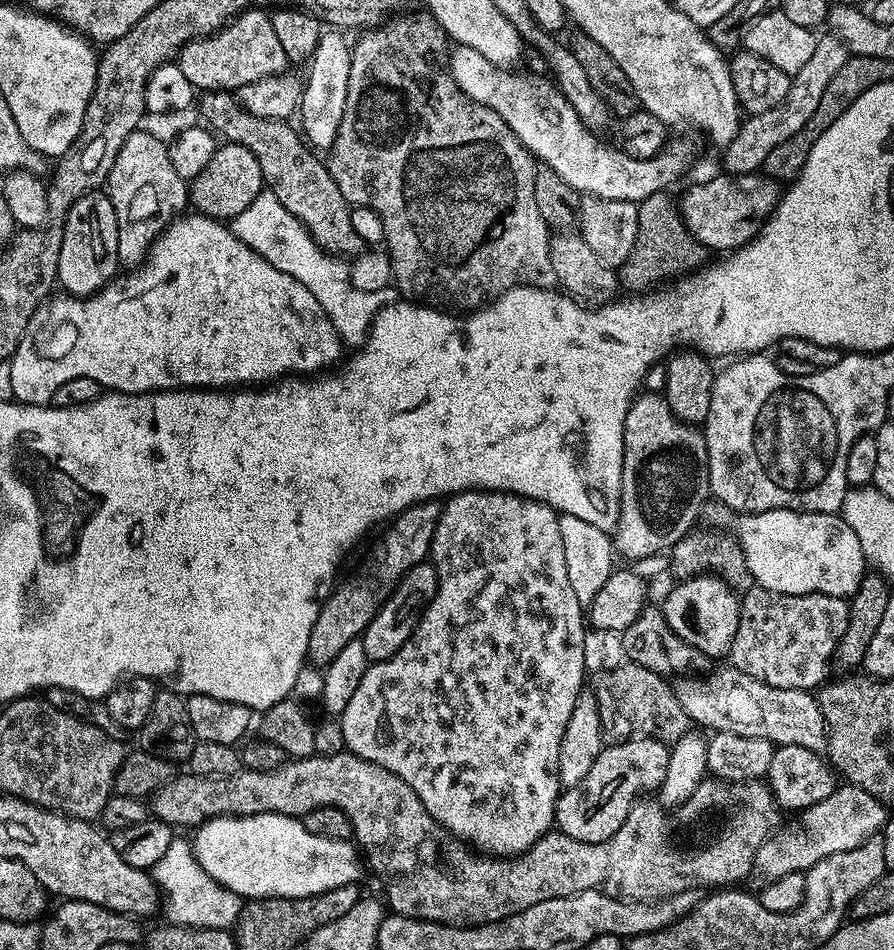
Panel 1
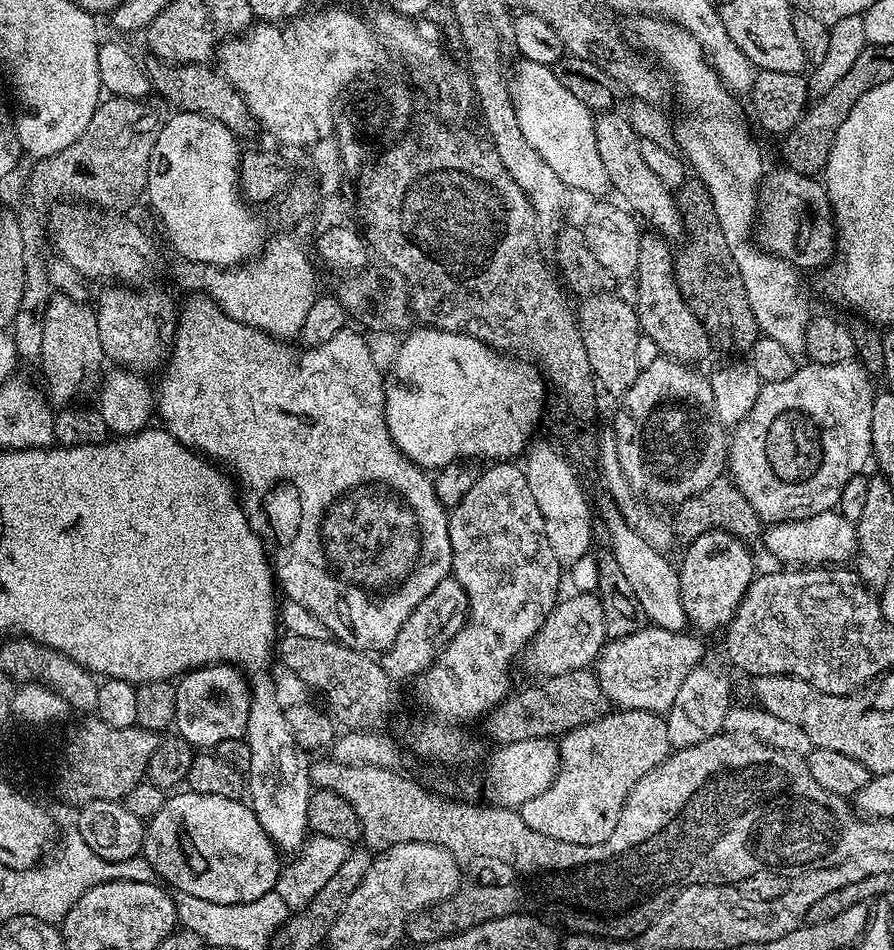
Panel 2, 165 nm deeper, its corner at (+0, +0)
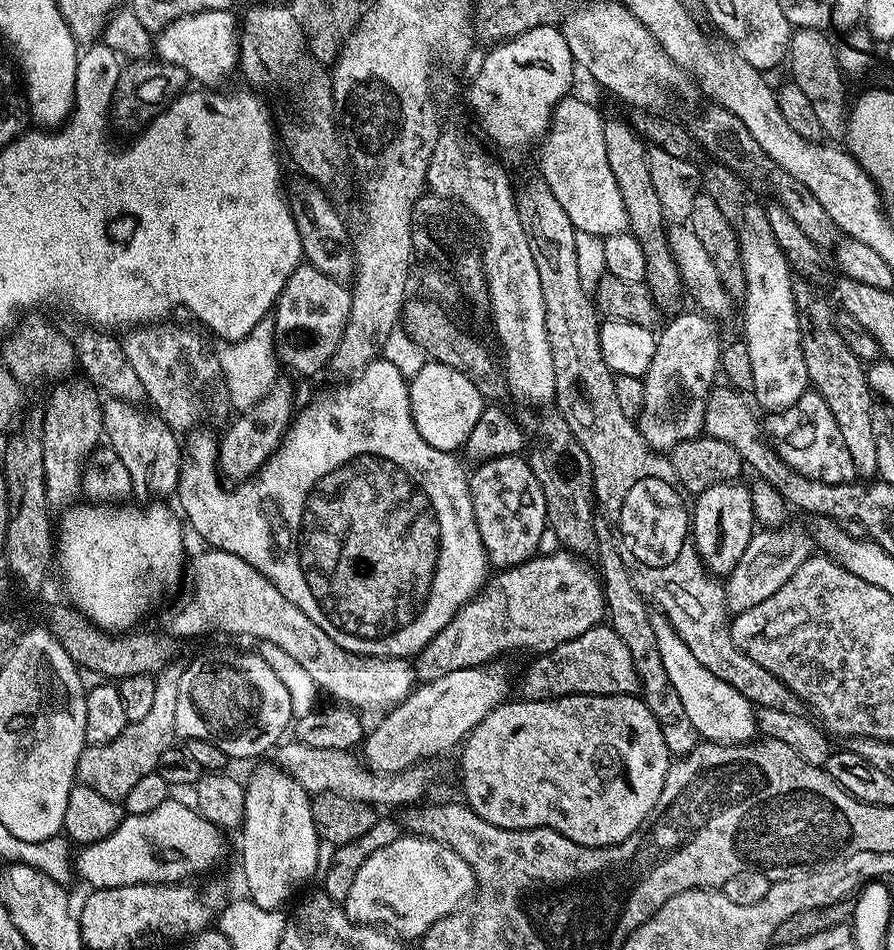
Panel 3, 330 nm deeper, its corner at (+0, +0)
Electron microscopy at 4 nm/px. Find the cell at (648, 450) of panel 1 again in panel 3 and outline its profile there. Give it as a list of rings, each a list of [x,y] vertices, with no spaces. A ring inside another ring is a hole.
[[[691,311],[670,321],[661,332],[659,329],[653,362],[642,377],[644,401],[638,427],[649,448],[661,454],[671,453],[682,441],[697,439],[703,433],[708,393],[720,372],[722,340],[716,337],[717,325],[699,311]]]

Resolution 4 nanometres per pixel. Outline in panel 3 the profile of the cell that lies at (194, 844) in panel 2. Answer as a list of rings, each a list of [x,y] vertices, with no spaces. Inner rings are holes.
[[[169,798],[158,806],[158,810],[150,810],[150,814],[137,816],[125,815],[124,820],[114,830],[110,838],[102,838],[102,842],[83,845],[79,849],[80,857],[75,857],[74,868],[89,885],[89,889],[117,888],[118,886],[134,886],[135,884],[179,884],[191,881],[192,876],[200,876],[208,872],[224,856],[225,833],[212,824],[205,816],[200,815],[195,807],[183,804],[176,798]]]

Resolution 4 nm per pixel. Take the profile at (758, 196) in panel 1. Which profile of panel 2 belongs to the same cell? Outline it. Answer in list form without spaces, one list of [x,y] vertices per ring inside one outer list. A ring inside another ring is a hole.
[[[779,166],[765,171],[764,179],[760,181],[760,195],[756,202],[756,222],[754,239],[770,256],[781,256],[793,268],[823,269],[836,254],[836,219],[832,217],[832,203],[828,190],[815,176],[798,174],[787,166]]]

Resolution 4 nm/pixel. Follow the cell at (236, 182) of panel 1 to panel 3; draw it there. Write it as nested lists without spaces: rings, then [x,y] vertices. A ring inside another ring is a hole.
[[[307,178],[298,179],[290,188],[292,217],[296,219],[298,234],[304,251],[303,259],[316,270],[322,270],[326,278],[334,278],[334,282],[347,285],[356,274],[356,254],[350,230],[344,226],[334,205],[334,200],[319,185]]]

